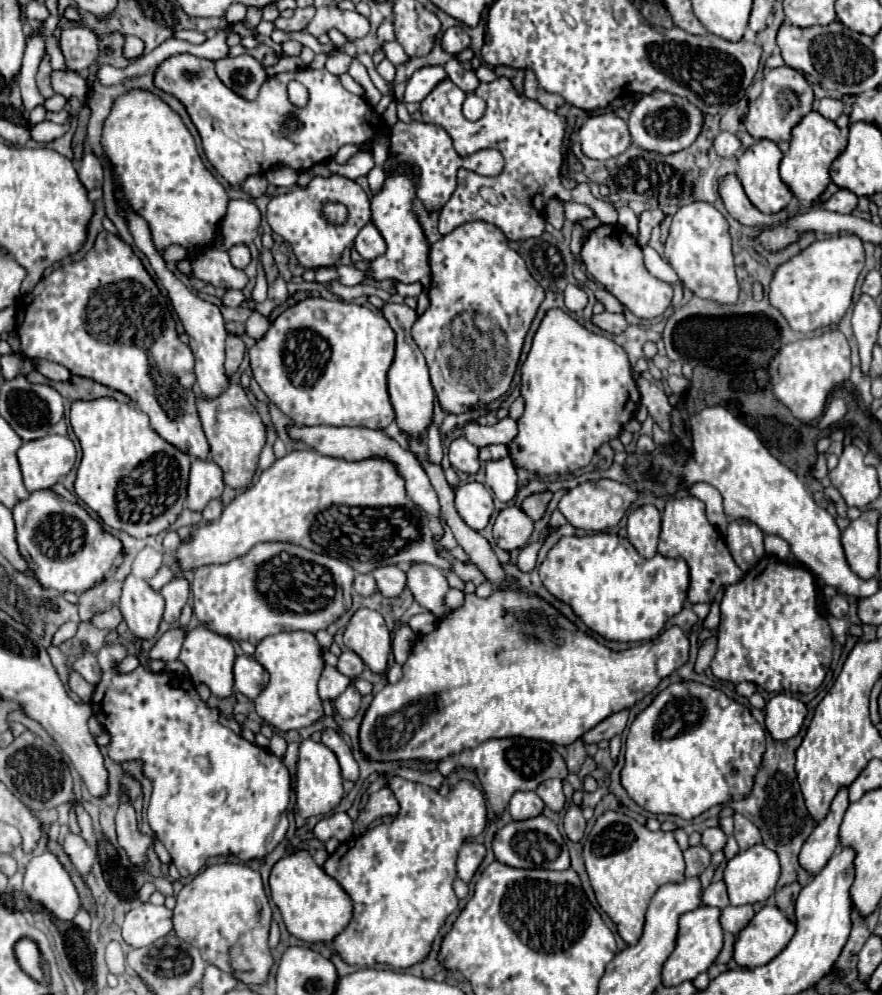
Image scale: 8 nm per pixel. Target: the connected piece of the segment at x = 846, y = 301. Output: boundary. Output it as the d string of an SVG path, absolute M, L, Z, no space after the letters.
M838 234L818 240L776 270L770 284L770 304L786 316L794 330L804 334L822 326L834 326L852 304L852 292L862 268L864 248L858 236Z

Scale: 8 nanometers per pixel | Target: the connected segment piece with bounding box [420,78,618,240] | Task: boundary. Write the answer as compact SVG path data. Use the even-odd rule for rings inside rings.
M496 78L494 82L490 84L480 84L476 88L476 94L480 98L484 98L486 102L486 110L484 110L484 116L476 122L472 120L466 120L464 114L462 114L462 104L466 100L466 92L462 92L452 80L444 80L440 82L424 100L422 100L422 118L424 122L430 122L430 124L440 124L452 138L454 142L454 148L456 152L466 158L478 150L484 150L484 148L496 148L502 156L504 156L504 170L500 176L496 178L488 178L488 176L480 176L480 174L474 174L470 170L464 170L460 168L458 170L458 188L454 190L452 198L446 202L446 206L442 208L440 212L440 234L448 234L452 232L456 226L460 224L466 224L466 222L474 222L474 220L484 220L484 222L490 222L494 226L498 226L504 236L508 240L526 240L526 238L538 238L542 232L544 232L544 226L546 226L546 220L544 220L544 206L550 198L560 198L562 202L580 202L590 206L594 211L595 216L602 220L602 224L616 224L618 220L618 212L614 210L612 204L608 202L600 202L596 200L592 194L590 194L590 188L588 184L578 184L576 188L568 190L562 186L560 182L560 168L562 168L562 140L564 140L564 130L566 130L566 120L562 116L558 116L556 112L550 112L546 108L542 108L536 100L530 100L526 96L520 96L516 94L514 86L510 84L508 78ZM480 188L492 188L496 192L496 204L488 204L480 194L478 190Z

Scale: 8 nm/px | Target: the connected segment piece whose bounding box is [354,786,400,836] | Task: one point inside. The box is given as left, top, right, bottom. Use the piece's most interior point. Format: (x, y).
(382, 803)

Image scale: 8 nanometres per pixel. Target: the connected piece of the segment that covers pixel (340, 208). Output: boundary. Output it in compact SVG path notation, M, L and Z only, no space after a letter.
M326 202L326 204L324 204L324 208L322 208L322 216L324 216L330 224L338 226L340 224L344 224L347 220L348 210L342 204Z

